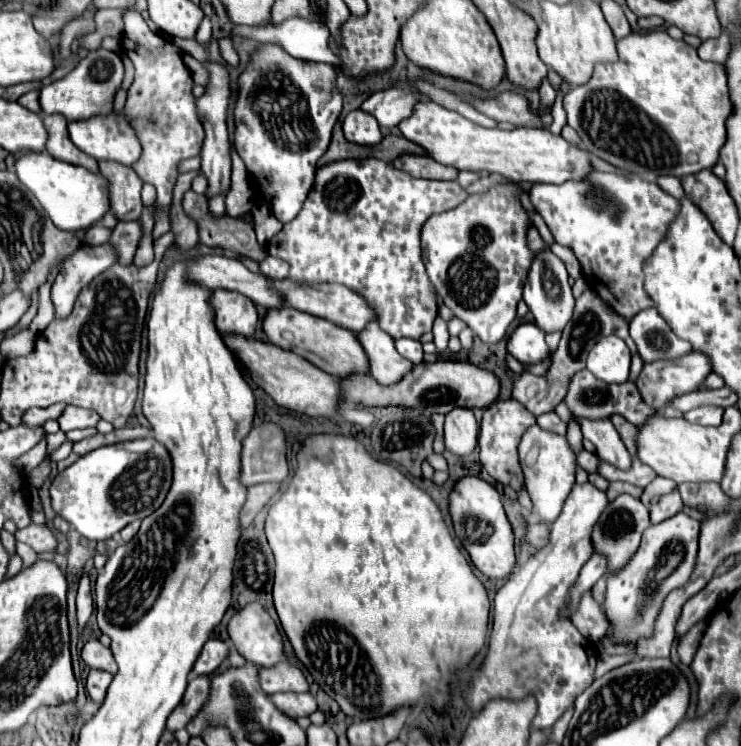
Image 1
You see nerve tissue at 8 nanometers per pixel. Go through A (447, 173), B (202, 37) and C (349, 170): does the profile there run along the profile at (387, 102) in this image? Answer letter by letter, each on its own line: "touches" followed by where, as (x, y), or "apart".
A: apart
B: apart
C: apart

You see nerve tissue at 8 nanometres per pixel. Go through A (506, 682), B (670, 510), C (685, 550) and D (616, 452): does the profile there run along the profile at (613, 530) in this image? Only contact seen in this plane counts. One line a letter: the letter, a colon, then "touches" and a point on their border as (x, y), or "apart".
A: touches (596, 524)
B: touches (649, 517)
C: touches (624, 565)
D: apart

